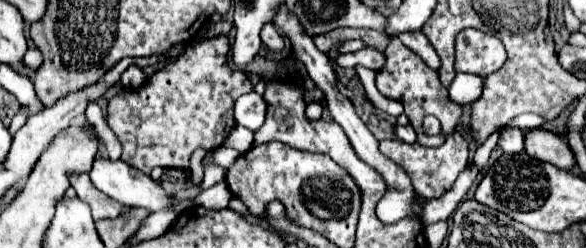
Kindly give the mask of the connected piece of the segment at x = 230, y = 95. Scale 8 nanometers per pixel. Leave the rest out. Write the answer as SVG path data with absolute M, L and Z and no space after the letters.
M220 34L210 40L202 40L186 46L186 52L182 58L176 58L174 62L166 64L166 70L158 70L146 86L142 86L138 92L126 92L126 94L116 94L108 102L108 126L110 130L118 136L122 144L122 160L146 174L152 172L152 168L162 166L162 168L182 168L188 170L188 160L190 154L196 148L206 148L214 150L222 144L226 134L234 128L234 102L238 96L252 92L252 82L242 70L236 70L228 66L226 52L230 50L228 36Z

